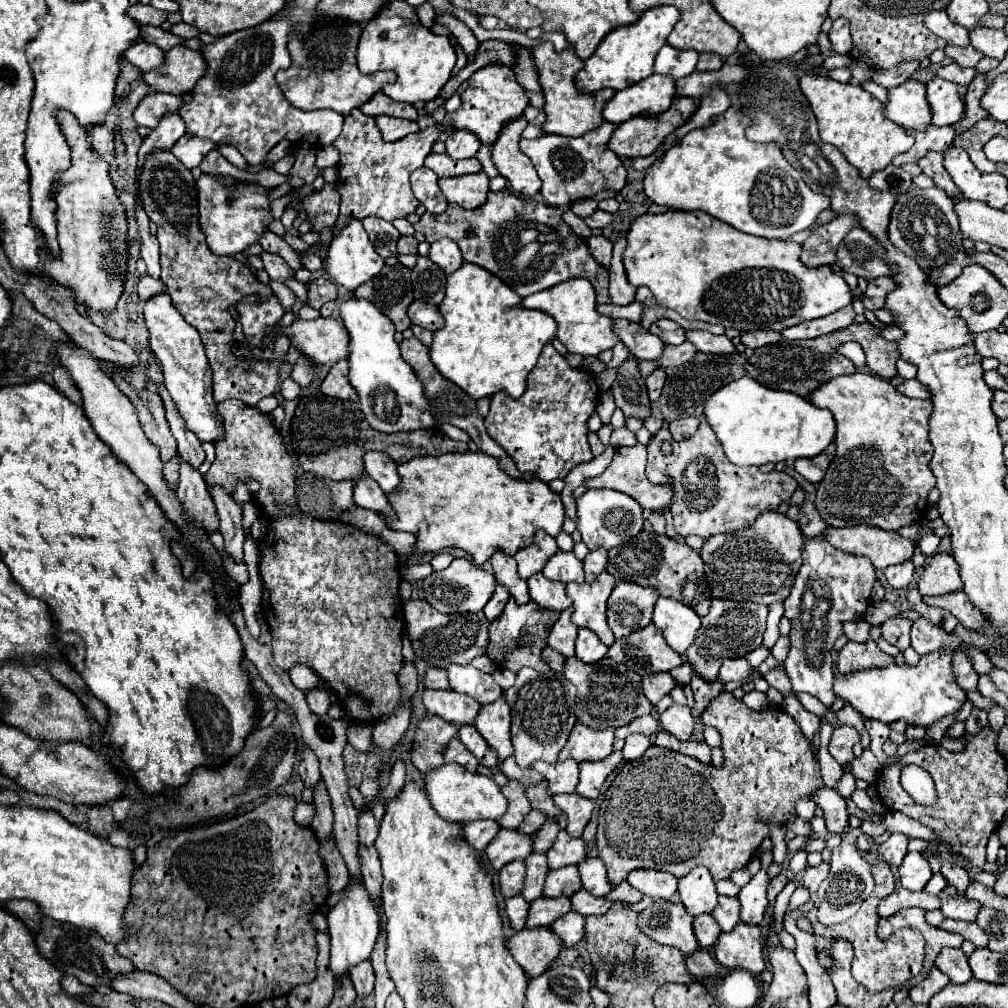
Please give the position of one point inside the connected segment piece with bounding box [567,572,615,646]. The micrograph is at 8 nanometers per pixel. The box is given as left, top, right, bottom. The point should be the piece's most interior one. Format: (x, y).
(589, 600)

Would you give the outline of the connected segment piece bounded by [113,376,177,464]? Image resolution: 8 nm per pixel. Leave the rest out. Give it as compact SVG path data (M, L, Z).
M115 376L113 378L115 384L127 394L131 396L135 402L137 402L137 414L139 414L139 420L141 420L141 426L143 430L147 432L145 436L149 436L149 440L153 444L157 444L157 448L161 450L161 462L169 462L177 450L175 450L175 440L169 432L169 426L167 426L167 420L165 420L165 408L161 404L161 398L157 396L157 392L149 392L149 390L129 390L127 382L123 382L123 378Z

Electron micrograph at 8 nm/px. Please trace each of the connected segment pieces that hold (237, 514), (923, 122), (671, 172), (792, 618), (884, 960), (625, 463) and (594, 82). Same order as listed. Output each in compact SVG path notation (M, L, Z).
M207 484L207 490L213 498L213 504L215 504L215 510L219 514L219 532L221 536L225 538L225 550L227 554L235 560L235 562L241 562L243 560L243 530L241 530L241 506L235 504L235 500L225 492L225 488L209 488Z
M907 80L887 90L883 114L907 130L925 130L931 124L931 108L925 98L925 84Z
M731 106L723 114L715 116L709 126L691 130L675 146L671 146L653 166L647 168L643 178L643 190L647 198L675 210L707 212L713 218L719 218L745 234L769 240L785 240L795 232L807 230L815 222L819 212L829 208L829 198L813 192L803 182L801 172L783 158L777 144L759 144L747 140L745 128L749 124L751 120L743 116L735 106Z
M803 536L803 566L799 568L791 594L785 598L785 618L791 624L791 650L783 664L793 692L807 692L823 706L831 706L833 694L833 642L843 634L841 622L861 620L869 608L869 596L875 582L875 568L865 556L853 556L829 546L823 536Z
M877 860L873 864L873 880L875 880L875 890L873 894L863 902L859 912L847 922L837 924L837 926L815 926L815 934L823 938L845 938L853 944L855 948L855 958L853 958L853 978L863 984L869 992L881 992L891 986L901 986L909 978L917 976L923 968L923 956L925 956L925 940L919 931L911 928L904 928L902 936L891 936L887 940L879 940L875 930L879 922L877 914L877 904L889 896L895 888L895 878L891 872L891 866L885 864L885 860Z
M635 444L635 446L623 446L615 450L615 458L611 462L611 466L597 478L589 478L587 480L587 488L609 488L609 490L619 490L623 494L629 494L631 498L635 498L641 508L649 508L649 510L663 510L671 504L673 498L673 490L665 488L665 486L655 486L647 480L645 476L645 462L647 462L647 450L643 444Z
M655 6L641 14L639 22L631 26L621 26L607 34L599 48L587 58L583 68L575 76L575 86L579 92L597 92L601 88L623 90L647 76L653 74L653 62L661 46L667 44L667 36L671 34L673 26L679 20L679 10L675 6Z

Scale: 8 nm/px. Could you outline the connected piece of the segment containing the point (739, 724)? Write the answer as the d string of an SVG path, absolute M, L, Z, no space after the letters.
M721 692L721 696L711 700L701 722L721 734L725 756L723 768L701 764L661 746L649 746L641 758L625 762L613 784L607 788L599 812L597 852L613 886L627 880L627 874L637 868L663 870L683 878L701 864L711 872L715 882L729 878L733 870L747 866L761 840L769 836L767 822L783 824L785 816L793 814L799 798L809 798L823 786L819 762L811 752L811 742L783 708L769 706L767 710L755 712L733 694Z

